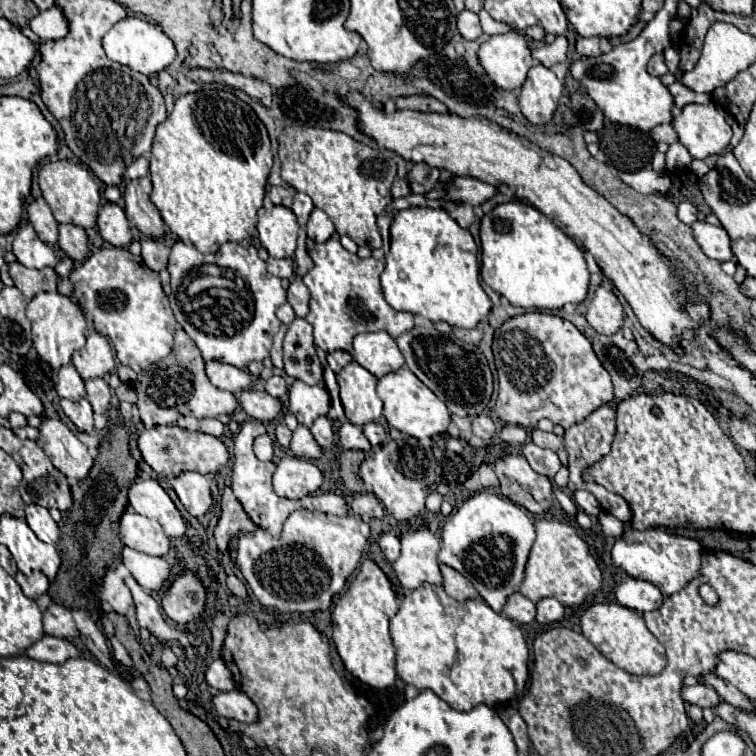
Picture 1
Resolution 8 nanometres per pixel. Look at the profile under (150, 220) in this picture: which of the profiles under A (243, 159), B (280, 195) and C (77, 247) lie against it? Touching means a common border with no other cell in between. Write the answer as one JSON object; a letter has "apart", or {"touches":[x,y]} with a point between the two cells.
{"A":{"touches":[155,205]},"B":"apart","C":"apart"}

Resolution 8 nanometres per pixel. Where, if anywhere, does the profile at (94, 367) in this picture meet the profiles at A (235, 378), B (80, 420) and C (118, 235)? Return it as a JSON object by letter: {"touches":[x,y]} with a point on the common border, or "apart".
{"A":"apart","B":"apart","C":"apart"}

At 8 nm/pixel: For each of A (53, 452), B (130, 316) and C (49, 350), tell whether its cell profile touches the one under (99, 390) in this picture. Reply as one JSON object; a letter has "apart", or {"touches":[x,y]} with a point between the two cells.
{"A":"apart","B":"apart","C":"apart"}

